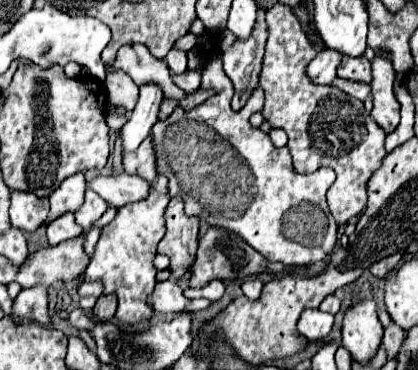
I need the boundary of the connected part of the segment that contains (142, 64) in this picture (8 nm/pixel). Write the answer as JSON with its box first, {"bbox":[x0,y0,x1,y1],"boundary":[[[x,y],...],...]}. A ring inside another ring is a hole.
{"bbox":[107,45,185,97],"boundary":[[[123,45],[117,51],[115,63],[107,69],[107,73],[123,71],[127,73],[135,85],[143,83],[159,83],[165,97],[185,97],[185,93],[171,81],[169,67],[165,61],[151,57],[145,45]]]}

